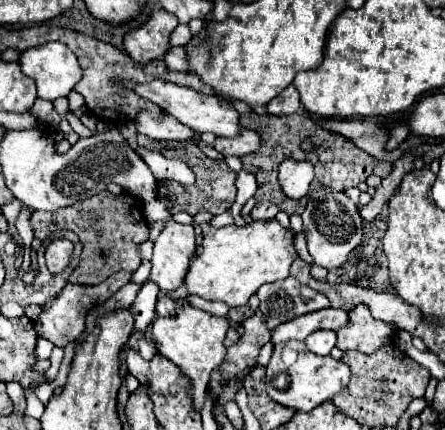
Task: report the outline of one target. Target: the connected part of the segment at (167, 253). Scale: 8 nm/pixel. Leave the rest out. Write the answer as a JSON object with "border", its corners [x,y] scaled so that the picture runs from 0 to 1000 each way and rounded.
{"border":[[[342,465],[324,479],[333,512],[369,512],[369,535],[346,563],[346,595],[342,595],[342,628],[337,628],[337,656],[346,656],[364,679],[387,679],[413,660],[418,633],[427,623],[427,600],[440,591],[440,540],[436,526],[400,521],[387,512],[387,498],[373,493],[373,479],[360,465]]]}

